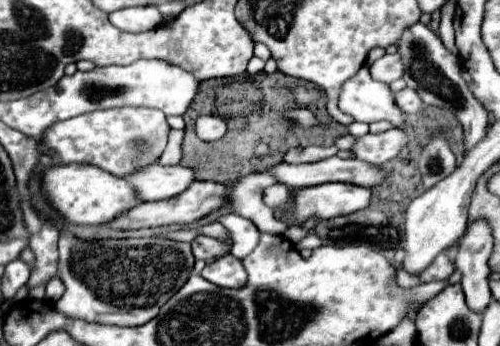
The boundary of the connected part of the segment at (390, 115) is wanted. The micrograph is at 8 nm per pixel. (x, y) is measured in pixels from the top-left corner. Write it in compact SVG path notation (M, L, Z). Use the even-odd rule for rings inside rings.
M366 65L352 79L348 79L348 83L344 83L340 93L340 109L364 123L390 121L392 127L398 129L406 125L406 115L396 105L394 93L386 83L374 81Z

